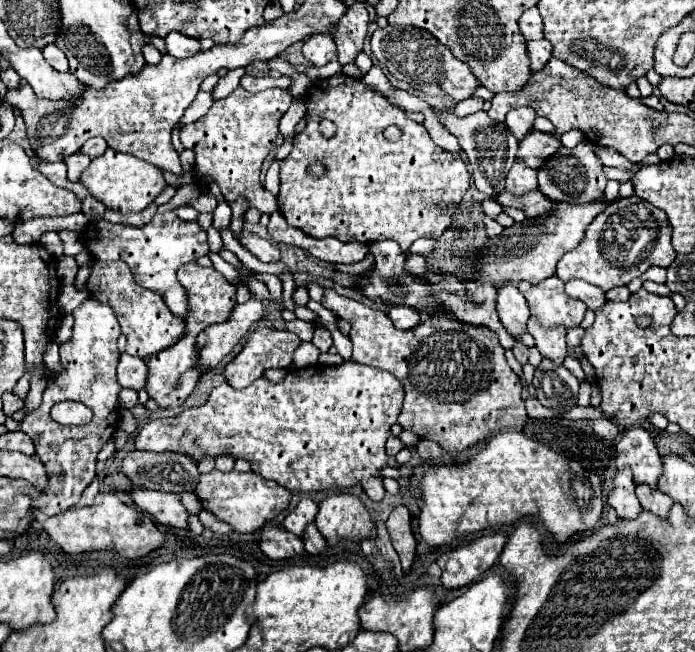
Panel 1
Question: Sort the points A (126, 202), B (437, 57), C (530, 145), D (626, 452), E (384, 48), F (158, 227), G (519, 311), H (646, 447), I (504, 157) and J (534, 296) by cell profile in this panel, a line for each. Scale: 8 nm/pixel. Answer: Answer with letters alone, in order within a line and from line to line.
A
B E
C
D H
F
G
I
J

